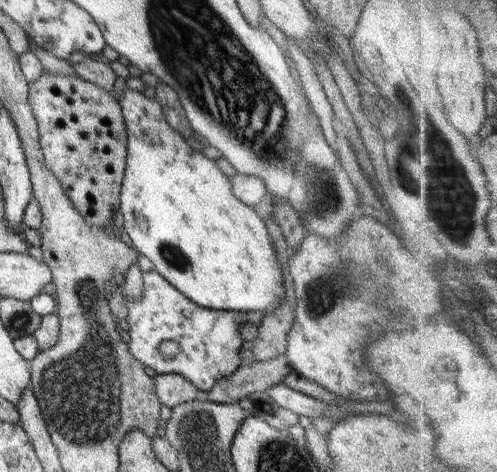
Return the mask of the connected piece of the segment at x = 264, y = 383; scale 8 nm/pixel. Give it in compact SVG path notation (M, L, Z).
M285 355L276 356L268 362L255 361L250 366L239 367L230 377L220 380L212 390L206 392L206 398L218 404L239 403L246 396L251 396L252 392L267 392L272 386L283 383L291 372Z

